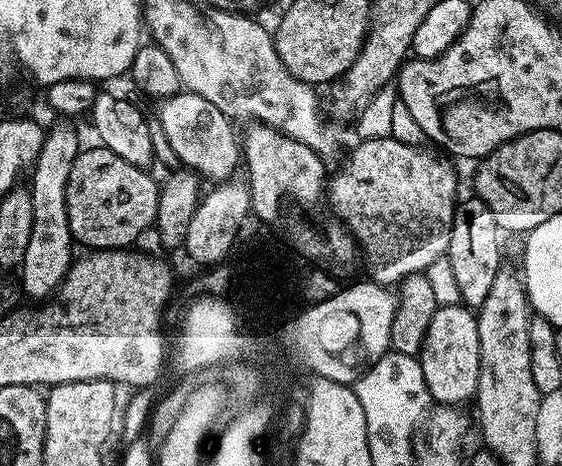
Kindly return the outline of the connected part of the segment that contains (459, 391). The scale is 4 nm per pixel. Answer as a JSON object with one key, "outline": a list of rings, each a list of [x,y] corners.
{"outline":[[[461,303],[439,307],[436,315],[432,315],[432,323],[428,323],[428,335],[424,335],[420,360],[427,389],[437,404],[458,407],[463,404],[461,401],[473,402],[480,379],[477,316]]]}

